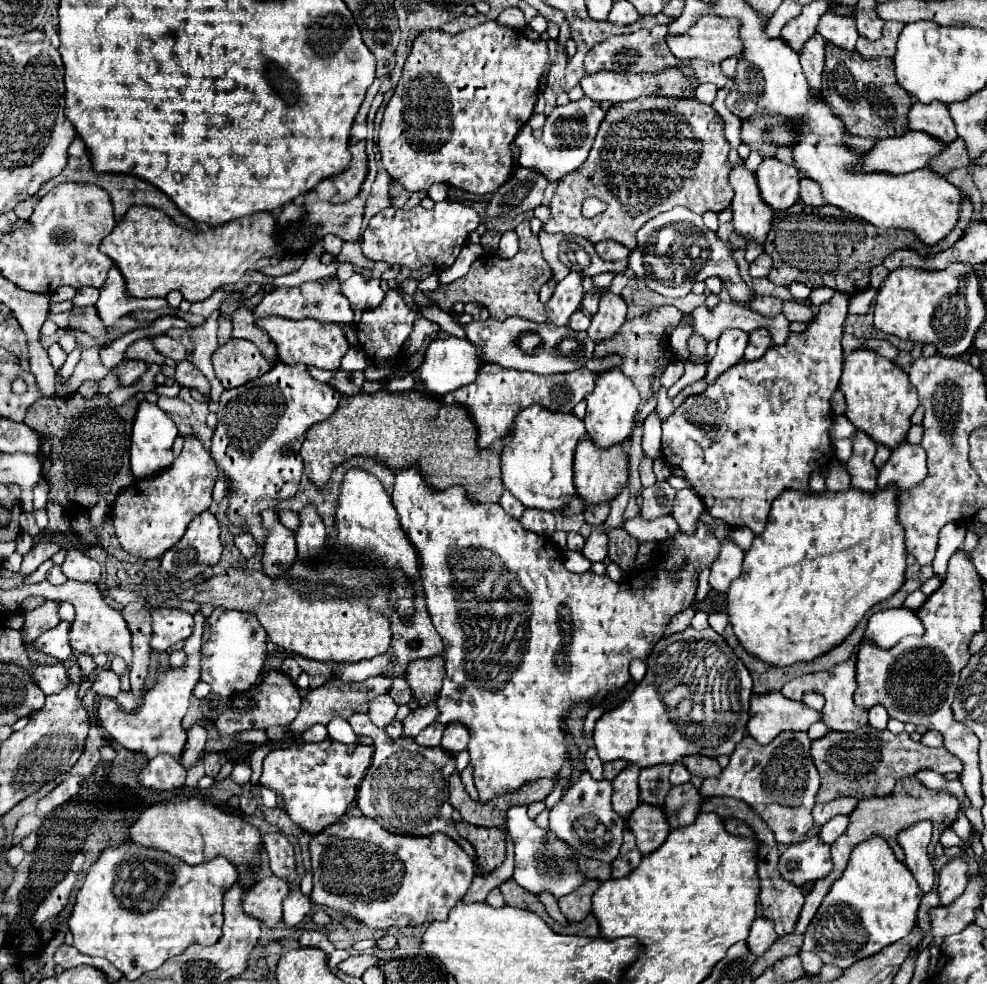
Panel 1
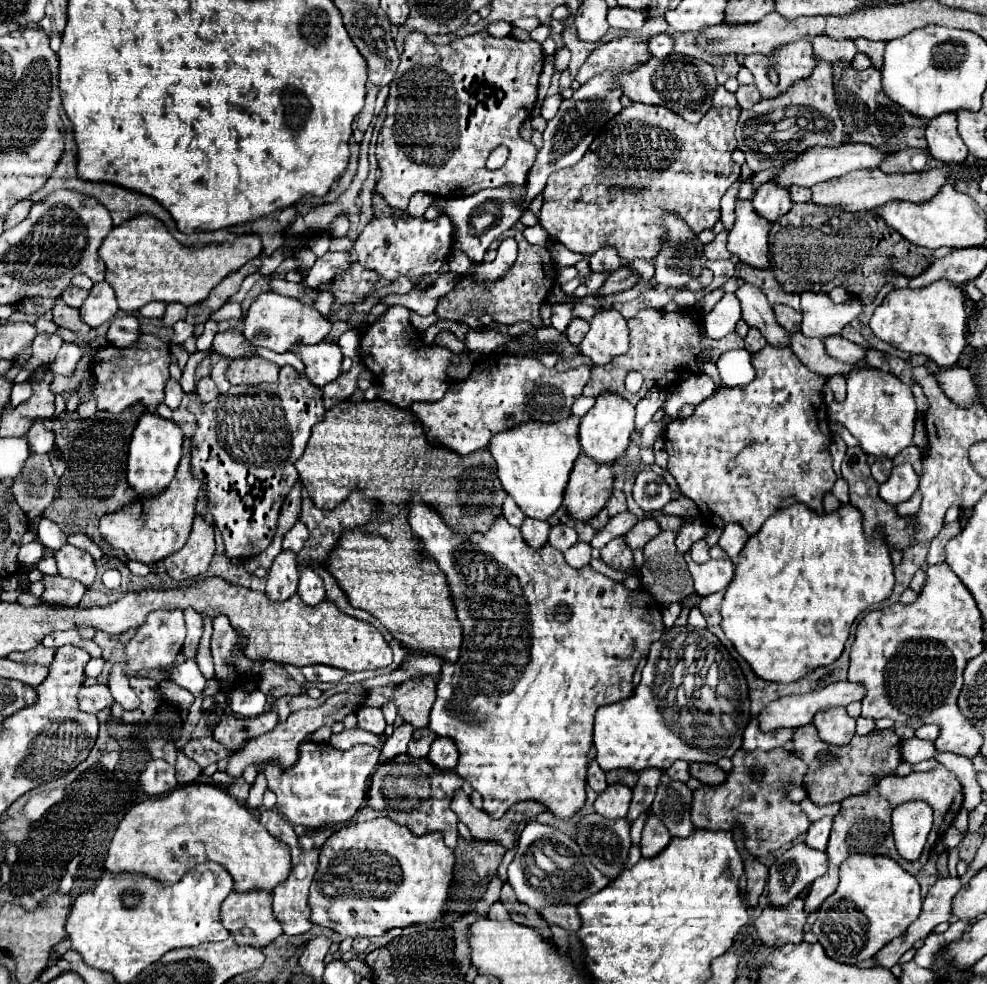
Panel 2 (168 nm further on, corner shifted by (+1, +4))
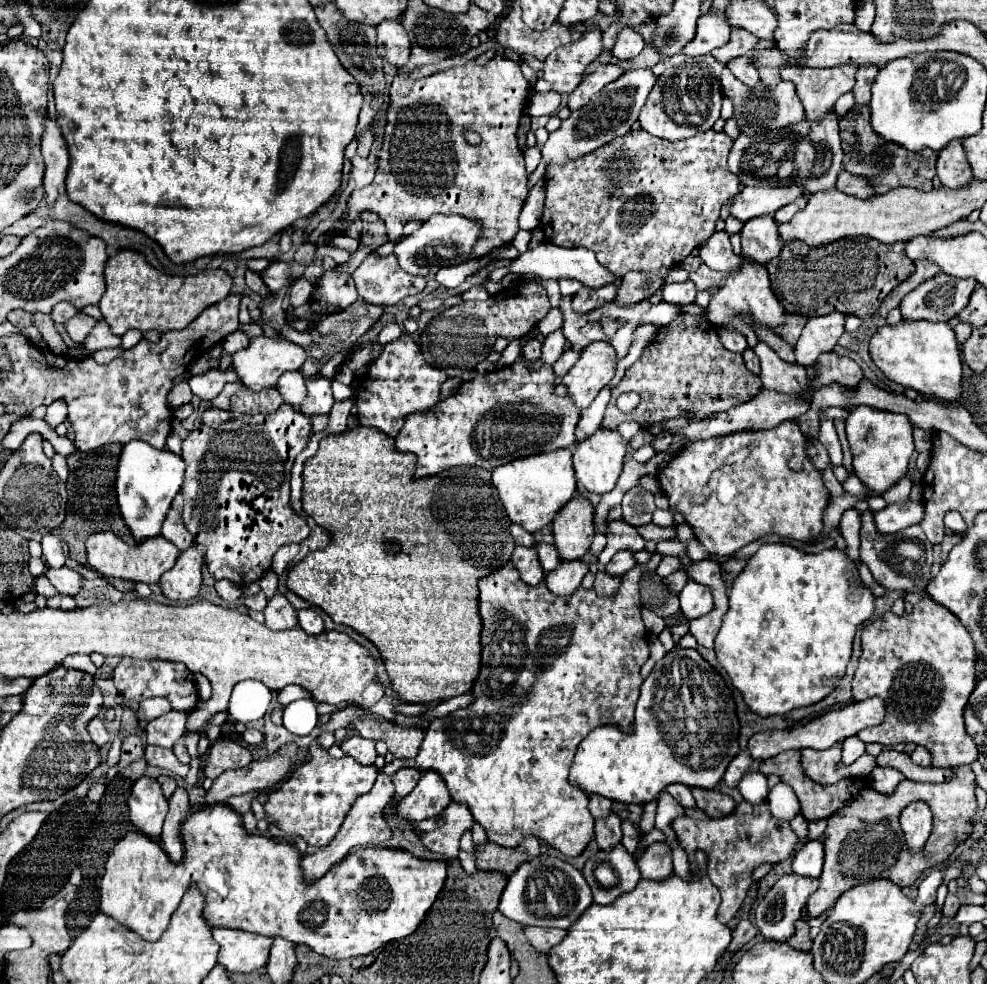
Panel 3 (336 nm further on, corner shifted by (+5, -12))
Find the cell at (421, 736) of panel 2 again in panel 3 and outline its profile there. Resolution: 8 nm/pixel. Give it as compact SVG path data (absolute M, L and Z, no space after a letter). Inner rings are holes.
M401 768L401 770L397 770L395 776L393 776L393 782L395 782L395 788L397 788L395 798L407 796L417 786L419 778L421 778L421 772L415 772L415 768Z

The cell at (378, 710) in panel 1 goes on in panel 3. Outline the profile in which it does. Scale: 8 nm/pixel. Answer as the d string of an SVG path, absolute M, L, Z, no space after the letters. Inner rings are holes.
M351 734L347 740L343 740L341 750L347 756L353 756L361 764L373 764L375 758L377 758L375 740L367 740L367 738L359 736L359 734Z

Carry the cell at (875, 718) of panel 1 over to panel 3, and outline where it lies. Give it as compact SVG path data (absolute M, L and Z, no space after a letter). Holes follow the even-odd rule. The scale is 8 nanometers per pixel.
M857 736L847 738L847 740L843 742L843 764L855 762L863 752L865 752L865 744L863 744Z

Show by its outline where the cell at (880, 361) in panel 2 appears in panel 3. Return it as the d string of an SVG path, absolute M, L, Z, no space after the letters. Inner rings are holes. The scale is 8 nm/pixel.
M835 352L821 354L819 360L815 362L815 368L817 368L815 388L821 388L829 382L839 382L855 388L863 378L863 370L851 358L839 358Z

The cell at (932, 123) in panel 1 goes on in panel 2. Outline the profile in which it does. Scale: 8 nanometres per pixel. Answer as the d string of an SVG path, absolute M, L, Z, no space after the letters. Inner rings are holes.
M955 114L939 116L939 120L929 120L927 144L929 144L929 154L945 164L963 164L969 156L967 146L957 134Z

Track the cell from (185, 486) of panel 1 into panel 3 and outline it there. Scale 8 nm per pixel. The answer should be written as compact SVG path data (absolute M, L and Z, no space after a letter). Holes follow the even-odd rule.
M95 532L87 538L89 566L107 578L123 578L123 580L153 584L161 578L163 572L175 566L179 554L181 554L179 548L163 536L153 536L151 540L137 542L135 546L129 546L127 542L119 540L119 536L115 536L113 532Z

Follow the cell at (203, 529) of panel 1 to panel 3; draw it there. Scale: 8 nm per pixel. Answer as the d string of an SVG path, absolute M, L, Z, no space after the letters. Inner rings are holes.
M197 546L187 548L179 554L177 564L167 570L159 586L169 600L191 600L199 594L201 586L201 568L203 568L203 554Z

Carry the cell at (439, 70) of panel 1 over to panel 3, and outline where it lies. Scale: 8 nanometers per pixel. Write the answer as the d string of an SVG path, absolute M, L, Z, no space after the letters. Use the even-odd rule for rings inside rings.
M495 56L487 66L477 64L477 60L469 60L463 66L417 80L397 74L389 96L391 102L387 108L387 126L375 180L367 188L355 190L347 202L357 202L359 210L371 210L379 214L389 242L401 238L403 226L409 220L427 220L437 212L477 218L483 224L485 238L481 238L473 248L473 258L485 256L493 248L513 240L517 234L517 216L529 192L529 176L523 152L517 146L517 128L523 108L527 106L529 82L521 74L519 64L509 58ZM465 132L477 132L481 136L481 144L471 146L463 136Z

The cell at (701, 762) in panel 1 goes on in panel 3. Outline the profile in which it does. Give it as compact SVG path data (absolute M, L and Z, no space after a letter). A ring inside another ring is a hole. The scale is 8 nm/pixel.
M691 788L693 798L697 800L697 806L707 812L711 818L721 818L733 812L735 800L727 794L721 794L717 790L705 790L705 788Z

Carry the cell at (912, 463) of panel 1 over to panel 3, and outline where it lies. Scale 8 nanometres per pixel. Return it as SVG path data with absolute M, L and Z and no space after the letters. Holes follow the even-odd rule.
M921 502L889 504L883 510L875 512L875 524L881 534L901 532L913 524L919 524L921 518L923 518L923 504Z

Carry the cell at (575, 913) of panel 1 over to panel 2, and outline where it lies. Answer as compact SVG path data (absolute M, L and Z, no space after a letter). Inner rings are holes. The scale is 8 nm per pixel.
M559 904L559 906L547 906L543 912L539 912L541 918L549 924L555 924L555 926L561 926L569 932L575 932L581 924L581 918L577 914L577 908L575 906L565 906L565 904Z

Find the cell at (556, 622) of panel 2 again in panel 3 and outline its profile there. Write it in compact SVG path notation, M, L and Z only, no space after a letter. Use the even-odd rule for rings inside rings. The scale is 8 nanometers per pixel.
M655 553L649 564L641 566L637 564L637 568L629 570L627 574L621 576L621 586L617 590L617 594L613 596L597 596L597 592L591 588L583 588L579 586L571 596L555 596L545 580L541 580L537 586L529 586L521 580L519 570L513 566L513 562L507 562L505 566L493 570L489 576L479 580L479 616L483 618L483 630L481 630L481 672L475 678L473 686L471 686L471 696L473 702L467 708L459 708L455 712L451 712L445 718L435 718L425 734L425 740L419 748L419 754L411 760L407 760L407 766L413 766L417 770L435 770L443 776L451 798L457 802L465 802L475 818L475 822L479 822L485 832L487 838L499 846L507 846L513 848L517 846L525 836L537 836L539 840L551 844L553 848L557 848L561 854L565 856L577 856L581 854L581 850L587 846L587 842L593 836L593 822L595 818L591 816L589 808L587 808L587 794L581 788L575 788L575 784L569 782L569 770L573 764L573 758L577 754L577 746L579 742L597 726L603 724L617 724L621 726L625 732L627 728L631 728L633 722L633 712L635 712L635 704L639 698L639 686L641 686L641 678L639 678L639 670L643 666L643 662L649 656L649 648L647 648L647 630L645 624L641 620L639 614L639 578L641 574L647 570L656 570L662 559L662 555Z

